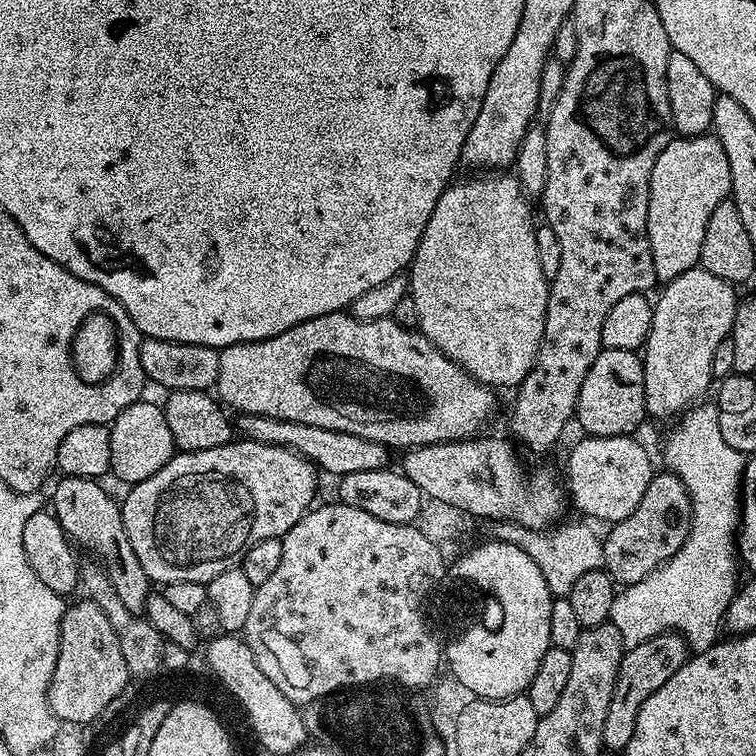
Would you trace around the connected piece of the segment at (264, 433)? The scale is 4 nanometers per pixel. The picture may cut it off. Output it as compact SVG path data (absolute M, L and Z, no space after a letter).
M241 415L238 432L241 437L288 448L315 464L321 473L329 472L333 478L346 474L358 474L361 470L382 470L389 467L387 444L379 444L370 438L358 438L358 434L346 434L342 430L326 430L322 426L306 426L302 422L286 422L278 418Z

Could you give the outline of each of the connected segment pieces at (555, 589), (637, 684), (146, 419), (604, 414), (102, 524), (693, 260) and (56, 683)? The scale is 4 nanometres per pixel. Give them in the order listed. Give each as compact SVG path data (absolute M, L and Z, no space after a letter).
M498 519L483 520L479 523L482 536L491 540L504 540L526 551L538 564L553 595L566 596L571 586L583 574L596 568L601 569L604 561L604 546L601 537L596 536L588 527L574 522L561 523L551 529L535 529Z
M665 632L625 651L614 682L614 698L610 698L610 710L606 710L606 722L602 726L607 751L623 753L630 742L630 734L634 734L634 722L638 718L638 710L642 710L642 702L646 702L658 686L664 685L687 662L689 655L689 646L679 632Z
M142 398L137 404L126 406L122 414L113 420L108 428L110 434L110 472L114 477L131 486L150 478L150 474L158 474L166 462L177 451L174 438L170 434L170 426L166 426L166 414L159 403L151 404L148 398Z
M601 347L594 366L582 378L574 420L589 436L632 436L635 428L646 420L643 359L630 350Z
M64 476L56 484L52 492L50 511L58 518L62 530L73 545L93 552L104 573L110 578L114 590L118 590L118 599L126 610L137 614L144 612L150 591L150 581L146 570L142 570L142 562L138 562L138 554L134 554L134 546L130 546L130 538L126 538L126 526L122 522L120 504L103 488L99 479L87 480L77 476Z
M680 136L669 141L650 174L648 237L657 281L673 280L699 265L706 222L710 222L718 202L729 199L731 191L730 158L716 136Z
M80 598L77 604L69 603L60 623L58 662L48 687L48 705L58 719L87 726L91 720L107 713L123 690L129 687L126 658L122 658L122 646L118 646L118 634L106 614L93 600Z

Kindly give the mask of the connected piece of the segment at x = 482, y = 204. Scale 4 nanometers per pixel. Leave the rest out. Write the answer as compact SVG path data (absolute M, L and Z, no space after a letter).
M472 174L469 180L457 179L438 198L438 206L434 206L434 214L430 214L430 222L426 222L426 230L422 230L422 238L418 242L418 250L410 265L412 272L412 288L410 295L414 298L414 306L418 306L419 332L446 358L450 358L460 368L466 369L479 384L486 384L493 390L500 388L515 389L530 374L536 361L536 355L542 342L544 323L546 322L546 302L548 301L548 286L550 281L542 274L542 262L538 258L538 242L536 241L537 225L532 224L532 208L529 197L515 175L508 174Z

